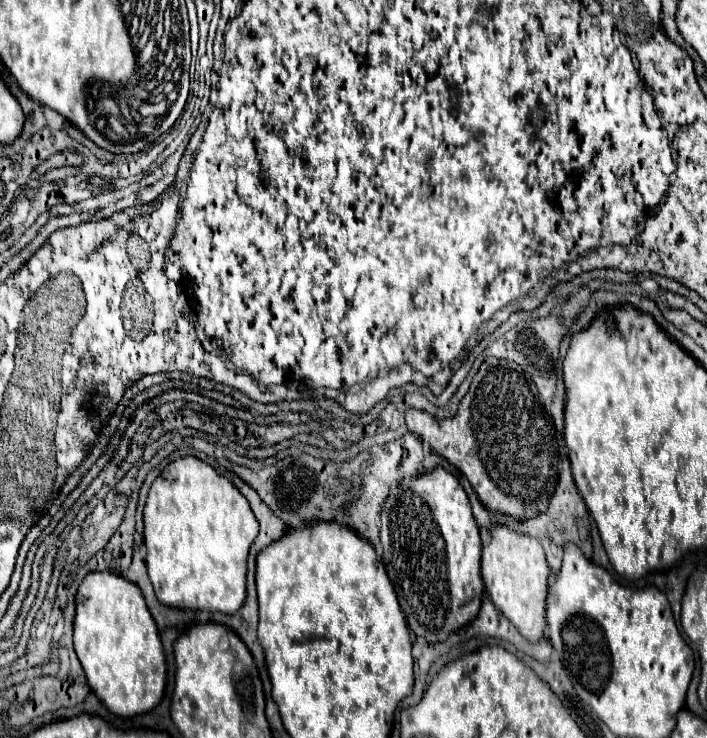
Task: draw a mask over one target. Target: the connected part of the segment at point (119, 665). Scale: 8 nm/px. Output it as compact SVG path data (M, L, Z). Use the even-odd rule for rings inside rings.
M92 571L82 581L76 595L74 649L90 689L110 713L130 719L152 711L162 701L168 667L158 627L142 591L122 575Z

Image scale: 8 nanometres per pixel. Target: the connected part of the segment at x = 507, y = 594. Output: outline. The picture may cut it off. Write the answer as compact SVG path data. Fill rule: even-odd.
M494 525L490 533L492 541L482 549L480 562L485 591L526 641L538 643L546 631L546 595L552 573L544 549L534 537L520 535L504 525Z

